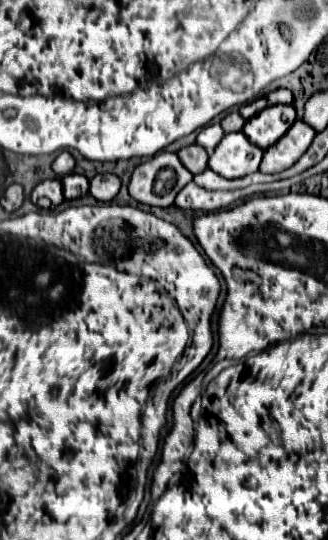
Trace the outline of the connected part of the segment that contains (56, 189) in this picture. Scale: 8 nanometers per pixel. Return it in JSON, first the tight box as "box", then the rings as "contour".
{"box":[31,178,63,206],"contour":[[[57,178],[57,180],[45,180],[45,182],[37,184],[33,194],[31,194],[31,200],[36,204],[41,196],[47,196],[53,202],[53,206],[59,206],[63,202],[63,184],[61,184],[61,180]]]}

